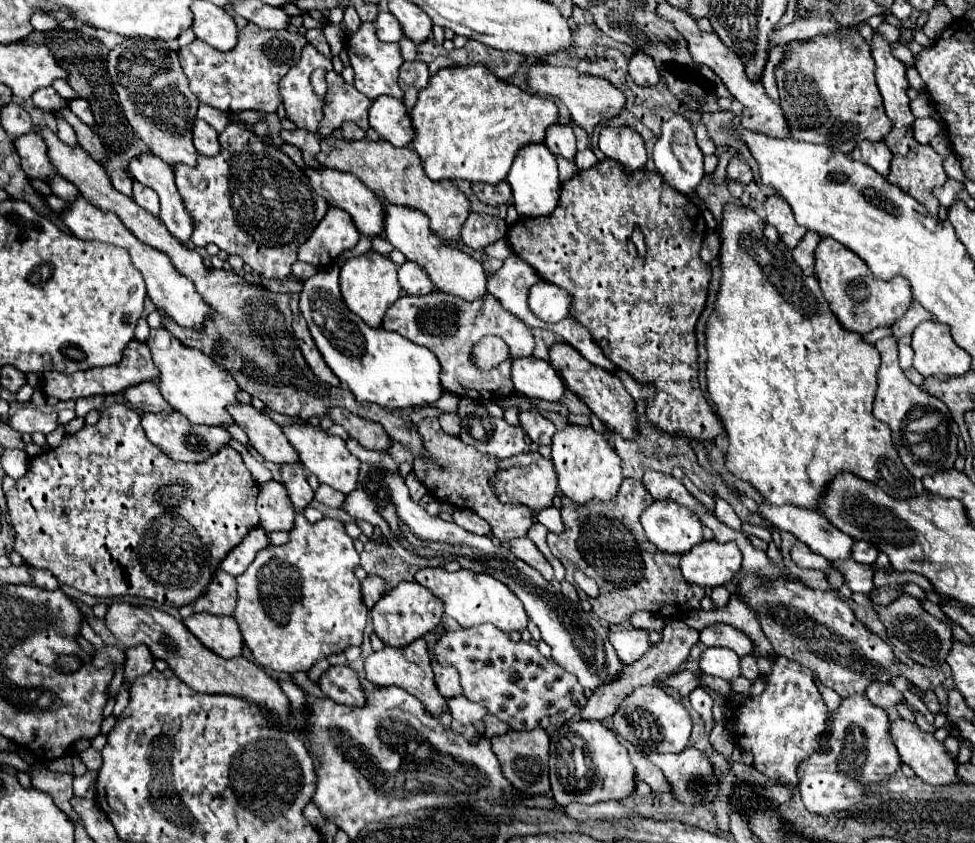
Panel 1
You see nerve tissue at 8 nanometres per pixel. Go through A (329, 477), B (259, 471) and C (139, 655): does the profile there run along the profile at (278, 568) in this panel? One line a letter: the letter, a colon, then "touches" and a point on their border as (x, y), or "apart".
A: apart
B: apart
C: apart

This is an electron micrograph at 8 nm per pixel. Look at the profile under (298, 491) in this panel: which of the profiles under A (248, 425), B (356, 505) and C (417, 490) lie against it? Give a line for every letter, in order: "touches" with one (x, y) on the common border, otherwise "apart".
A: touches (290, 464)
B: apart
C: apart

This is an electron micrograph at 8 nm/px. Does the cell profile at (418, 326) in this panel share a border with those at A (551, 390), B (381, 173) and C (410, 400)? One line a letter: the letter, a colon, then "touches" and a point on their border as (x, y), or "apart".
A: touches (511, 369)
B: apart
C: touches (423, 346)

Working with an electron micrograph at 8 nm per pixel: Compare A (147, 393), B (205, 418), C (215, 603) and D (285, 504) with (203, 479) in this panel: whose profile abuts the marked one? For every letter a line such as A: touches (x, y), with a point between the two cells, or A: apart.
A: touches (134, 408)
B: apart
C: touches (206, 586)
D: touches (256, 504)

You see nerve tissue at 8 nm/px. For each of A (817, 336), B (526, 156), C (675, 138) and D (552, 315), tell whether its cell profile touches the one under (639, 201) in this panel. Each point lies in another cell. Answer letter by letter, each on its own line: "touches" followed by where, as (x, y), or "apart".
A: touches (721, 422)
B: touches (551, 211)
C: touches (669, 184)
D: touches (561, 288)

